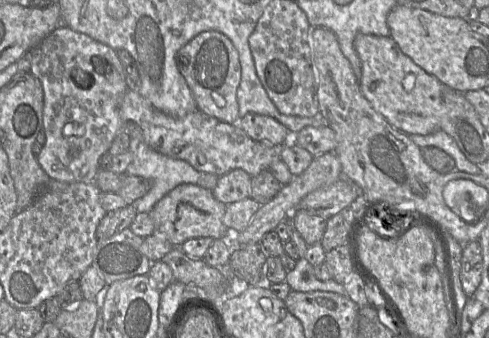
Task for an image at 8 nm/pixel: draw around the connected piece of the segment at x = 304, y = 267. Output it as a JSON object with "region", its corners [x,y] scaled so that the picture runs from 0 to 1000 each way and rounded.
{"region":[[[611,763],[599,799],[585,811],[587,834],[599,861],[640,864],[671,861],[701,876],[710,876],[701,840],[677,825],[673,831],[650,828],[640,802],[640,790],[624,763]]]}

